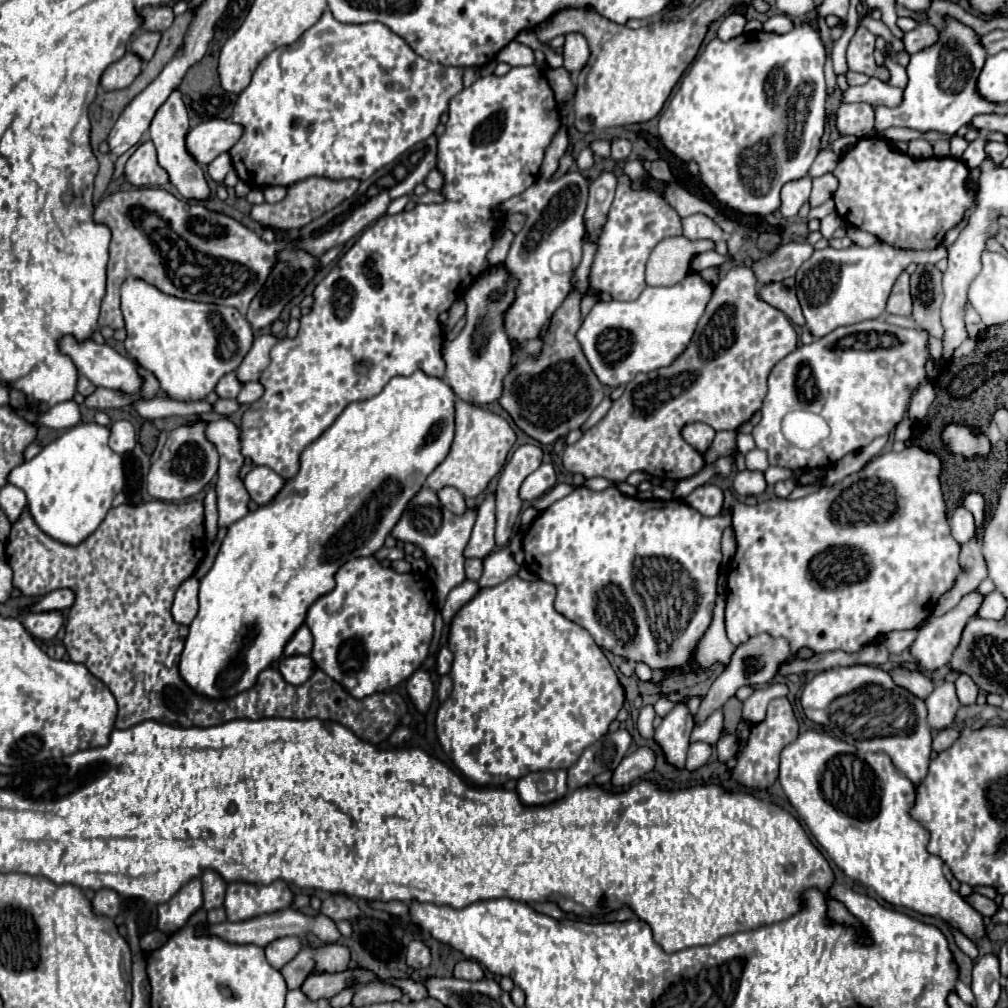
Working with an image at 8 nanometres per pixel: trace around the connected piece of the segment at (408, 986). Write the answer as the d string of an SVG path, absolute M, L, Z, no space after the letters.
M404 978L404 980L392 980L392 982L396 982L396 984L402 988L404 996L406 996L408 1000L412 1000L412 1002L420 1002L420 1000L424 1000L424 998L428 996L424 984L414 982L414 980L410 980L410 978Z

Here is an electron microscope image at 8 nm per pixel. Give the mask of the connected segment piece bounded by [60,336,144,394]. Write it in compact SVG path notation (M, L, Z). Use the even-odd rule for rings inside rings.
M64 336L60 340L60 352L70 356L78 372L86 376L94 386L102 386L102 388L110 388L126 394L138 394L144 386L144 378L138 372L138 362L134 362L130 356L118 354L108 344L96 344L94 340L84 340L82 344L78 344L72 336Z

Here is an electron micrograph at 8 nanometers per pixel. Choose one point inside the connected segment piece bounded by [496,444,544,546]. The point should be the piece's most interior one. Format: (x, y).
(527, 458)

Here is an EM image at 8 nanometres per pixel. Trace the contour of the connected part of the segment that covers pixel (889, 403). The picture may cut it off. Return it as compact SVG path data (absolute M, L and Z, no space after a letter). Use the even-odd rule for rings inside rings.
M864 320L814 338L812 344L798 346L768 376L762 420L752 430L756 448L768 452L770 466L828 468L848 452L856 452L874 438L890 434L906 416L910 394L926 378L926 340L926 330L906 330L882 320ZM796 410L822 416L830 426L828 438L810 450L790 444L782 434L782 420L788 412Z

